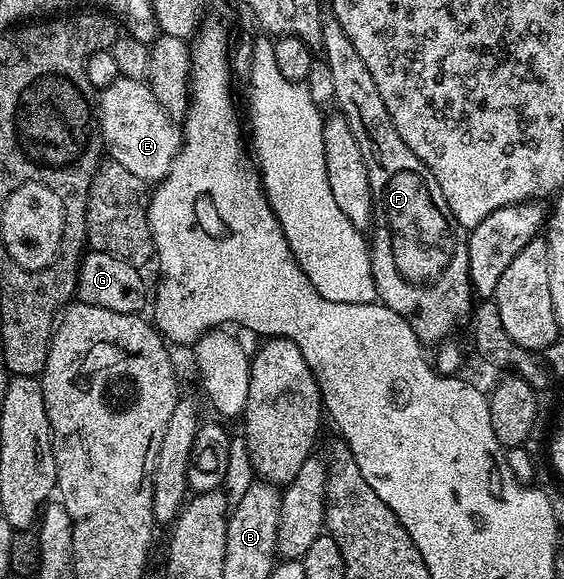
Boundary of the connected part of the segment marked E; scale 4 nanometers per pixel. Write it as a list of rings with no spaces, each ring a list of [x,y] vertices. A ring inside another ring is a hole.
[[[119,76],[100,90],[96,98],[96,117],[102,127],[104,150],[113,161],[124,164],[132,176],[140,176],[147,184],[157,184],[172,168],[172,160],[182,148],[182,126],[162,107],[160,100],[150,91],[143,80],[132,80]]]

